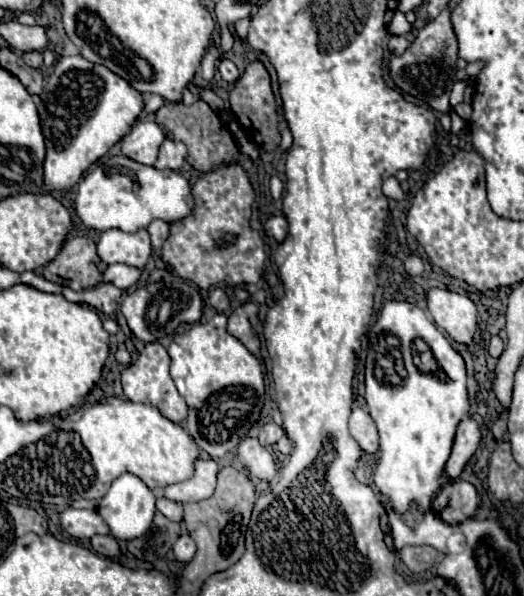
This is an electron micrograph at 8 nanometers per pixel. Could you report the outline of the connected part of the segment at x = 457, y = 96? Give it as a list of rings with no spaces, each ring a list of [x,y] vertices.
[[[457,80],[452,89],[451,89],[451,93],[450,93],[450,97],[449,97],[449,102],[450,105],[453,107],[455,107],[455,105],[458,105],[459,103],[463,102],[464,100],[464,87],[467,87],[467,83]]]

